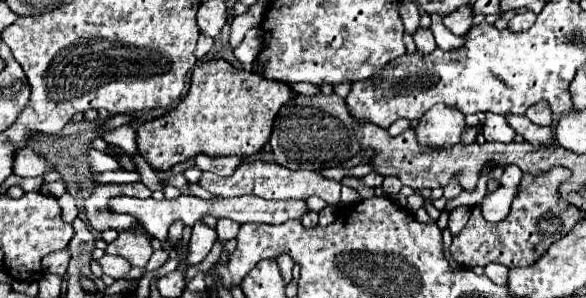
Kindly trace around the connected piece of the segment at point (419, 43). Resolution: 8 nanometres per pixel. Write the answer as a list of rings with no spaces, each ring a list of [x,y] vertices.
[[[418,28],[414,32],[414,42],[416,42],[416,48],[418,52],[424,56],[428,52],[432,52],[432,48],[436,48],[436,42],[434,42],[434,36],[430,30],[424,30],[424,28]]]

